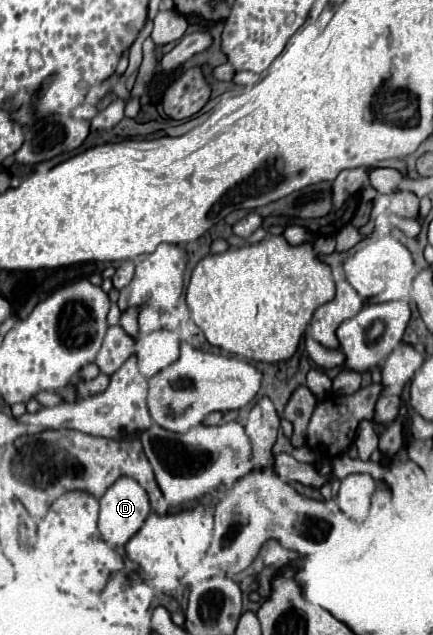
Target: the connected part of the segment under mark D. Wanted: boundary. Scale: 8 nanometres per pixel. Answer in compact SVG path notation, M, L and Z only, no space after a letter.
M131 477L117 479L99 499L99 531L111 547L123 547L151 513L149 497Z

